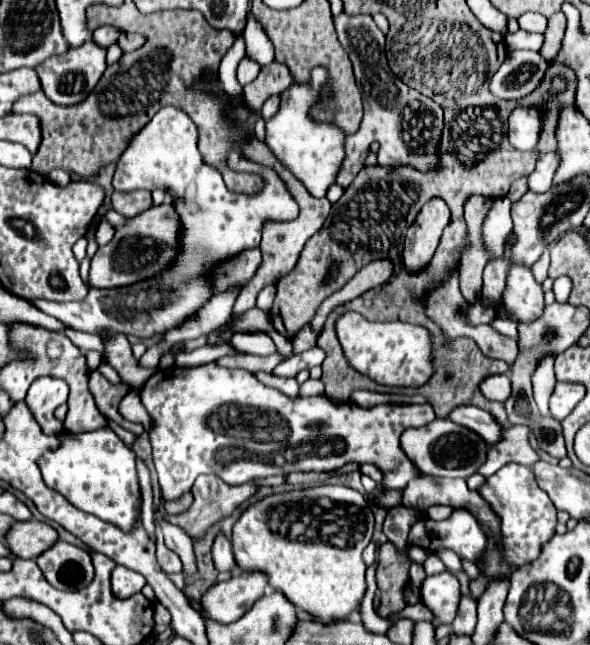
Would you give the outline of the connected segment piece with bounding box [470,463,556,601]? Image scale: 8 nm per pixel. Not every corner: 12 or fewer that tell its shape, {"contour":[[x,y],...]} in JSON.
{"contour":[[506,465],[478,493],[500,519],[470,581],[492,581],[538,559],[556,535],[556,507],[530,467]]}

